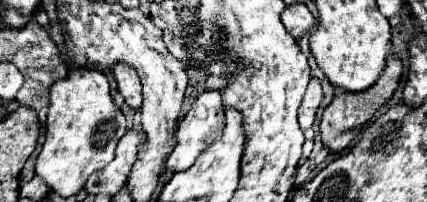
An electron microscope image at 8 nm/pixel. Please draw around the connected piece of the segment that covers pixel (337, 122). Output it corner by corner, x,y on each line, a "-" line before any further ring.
393,54
393,56
387,58
383,74
379,76
379,80
371,88
367,88
363,92
341,92
341,94
337,94
331,100
331,104
323,110
323,116
321,116
321,138
323,138
323,144
327,144
329,150
333,150
333,152
339,152
339,150
347,148
353,142
353,138
357,136
359,128
391,98
391,94
395,92
395,88
399,84
401,74
403,74
401,60

